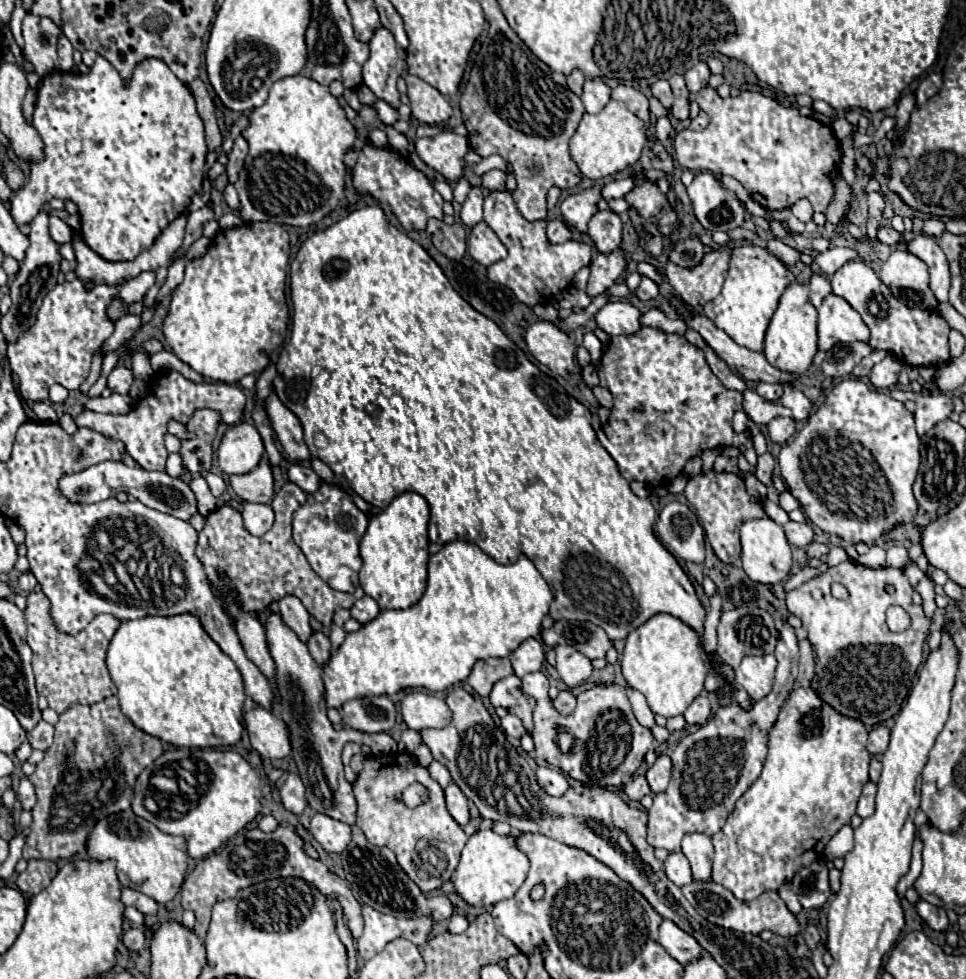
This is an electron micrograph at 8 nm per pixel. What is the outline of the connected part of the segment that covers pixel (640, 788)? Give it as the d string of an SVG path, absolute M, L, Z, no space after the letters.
M644 774L634 776L634 778L624 786L624 792L628 794L630 800L642 800L646 794L650 794L650 786L648 786L648 782L646 782L646 776L644 776Z

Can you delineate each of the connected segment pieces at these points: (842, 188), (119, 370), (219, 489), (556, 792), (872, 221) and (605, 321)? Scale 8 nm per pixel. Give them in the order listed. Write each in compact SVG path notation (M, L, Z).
M840 178L836 184L834 202L828 206L828 210L824 213L826 220L832 224L838 224L838 220L850 210L850 204L852 204L852 188L844 182L844 178Z
M116 366L110 374L108 374L108 388L116 394L128 394L130 386L132 386L132 370L126 366Z
M206 474L206 482L208 482L208 486L210 486L210 490L212 490L212 494L218 498L218 496L222 496L224 494L224 490L226 490L226 484L224 484L224 480L222 480L222 476L218 476L218 474Z
M538 768L536 770L536 780L550 796L562 796L568 790L568 782L566 782L566 778L560 770Z
M878 192L868 194L868 222L866 222L866 228L868 228L868 238L870 240L876 240L876 232L882 224L882 210L884 210L884 198Z
M628 300L608 302L598 310L596 324L610 336L636 334L640 330L640 310Z

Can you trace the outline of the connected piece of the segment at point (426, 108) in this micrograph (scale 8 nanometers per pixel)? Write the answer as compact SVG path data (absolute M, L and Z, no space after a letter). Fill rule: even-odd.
M408 74L404 80L408 84L412 116L418 122L438 126L438 124L444 124L452 116L452 108L448 100L436 88L432 88L430 84L426 84L424 80L412 74Z

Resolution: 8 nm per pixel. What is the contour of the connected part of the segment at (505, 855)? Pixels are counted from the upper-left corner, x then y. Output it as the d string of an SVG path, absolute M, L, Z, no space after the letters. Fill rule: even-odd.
M478 830L472 834L462 850L460 864L452 874L452 882L456 892L470 904L470 906L484 906L490 908L500 900L512 898L516 890L526 880L530 862L528 856L518 848L516 836L500 836L492 830Z

